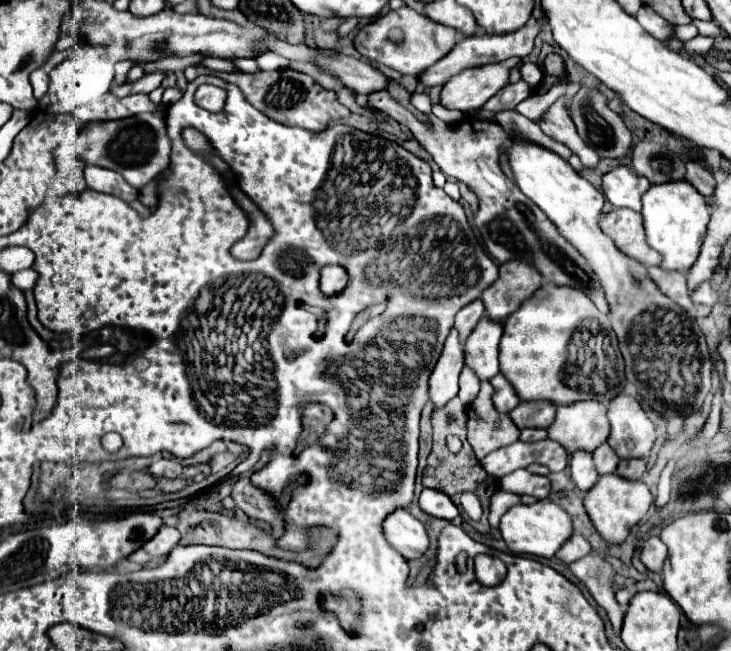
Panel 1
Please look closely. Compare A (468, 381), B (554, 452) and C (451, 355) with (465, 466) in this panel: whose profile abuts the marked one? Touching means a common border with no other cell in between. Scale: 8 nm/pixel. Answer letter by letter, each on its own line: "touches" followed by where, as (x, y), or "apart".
A: touches (461, 401)
B: touches (486, 472)
C: touches (446, 402)

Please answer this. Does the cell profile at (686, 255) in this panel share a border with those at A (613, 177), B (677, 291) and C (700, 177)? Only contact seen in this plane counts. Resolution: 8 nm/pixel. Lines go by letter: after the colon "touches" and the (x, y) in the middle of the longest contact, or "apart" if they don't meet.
A: touches (642, 196)
B: touches (671, 271)
C: touches (695, 187)

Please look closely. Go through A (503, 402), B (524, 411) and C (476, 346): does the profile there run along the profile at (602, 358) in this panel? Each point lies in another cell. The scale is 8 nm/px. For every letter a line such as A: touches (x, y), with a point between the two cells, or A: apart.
A: touches (511, 385)
B: touches (540, 399)
C: touches (498, 346)

